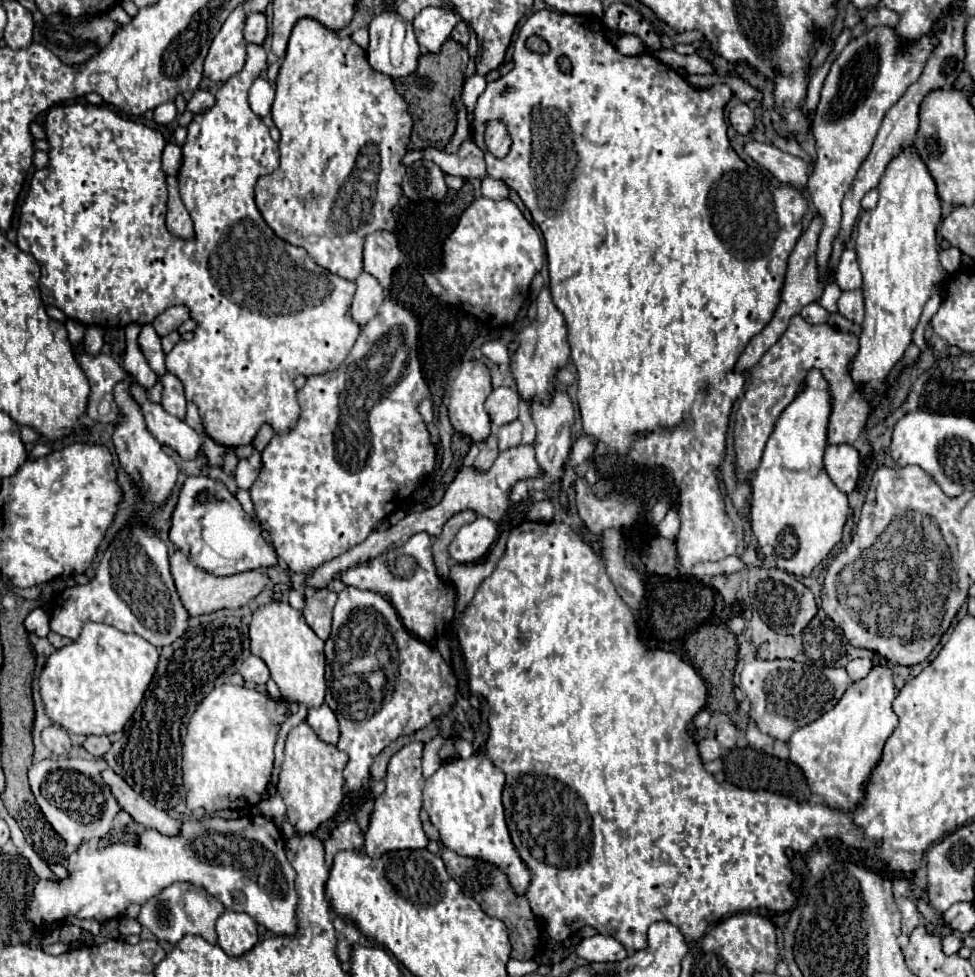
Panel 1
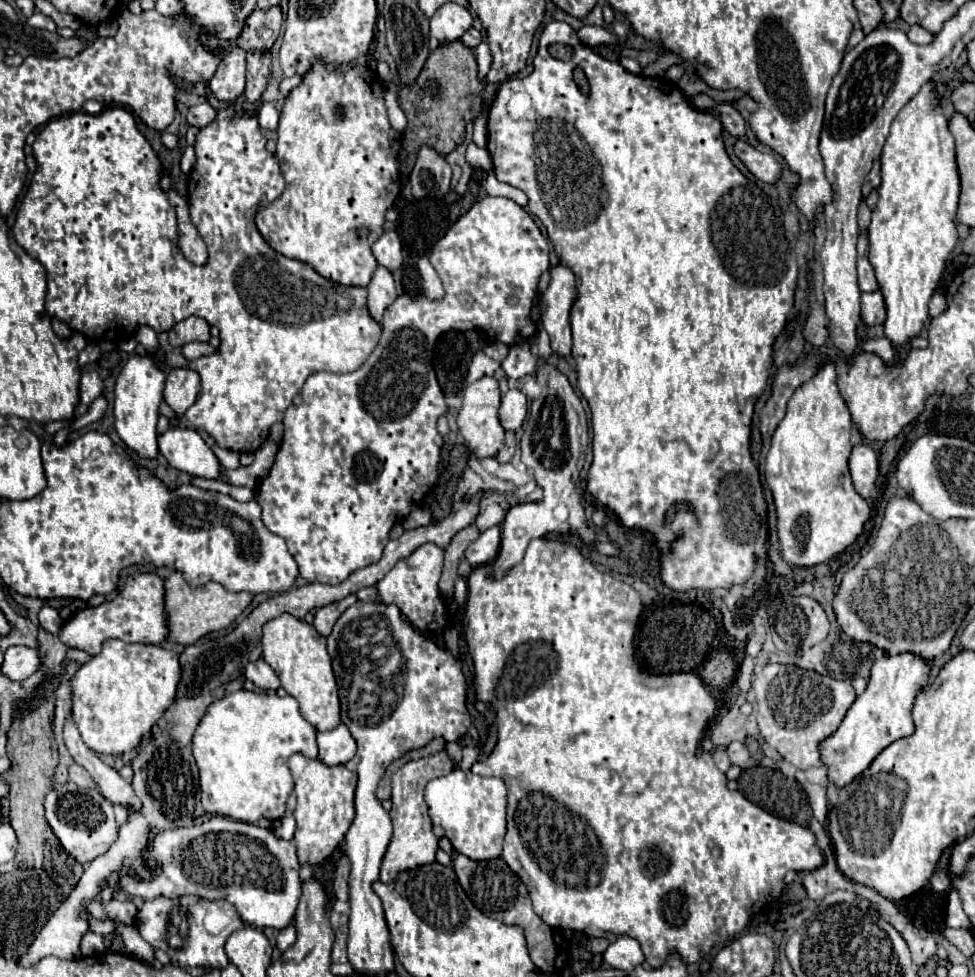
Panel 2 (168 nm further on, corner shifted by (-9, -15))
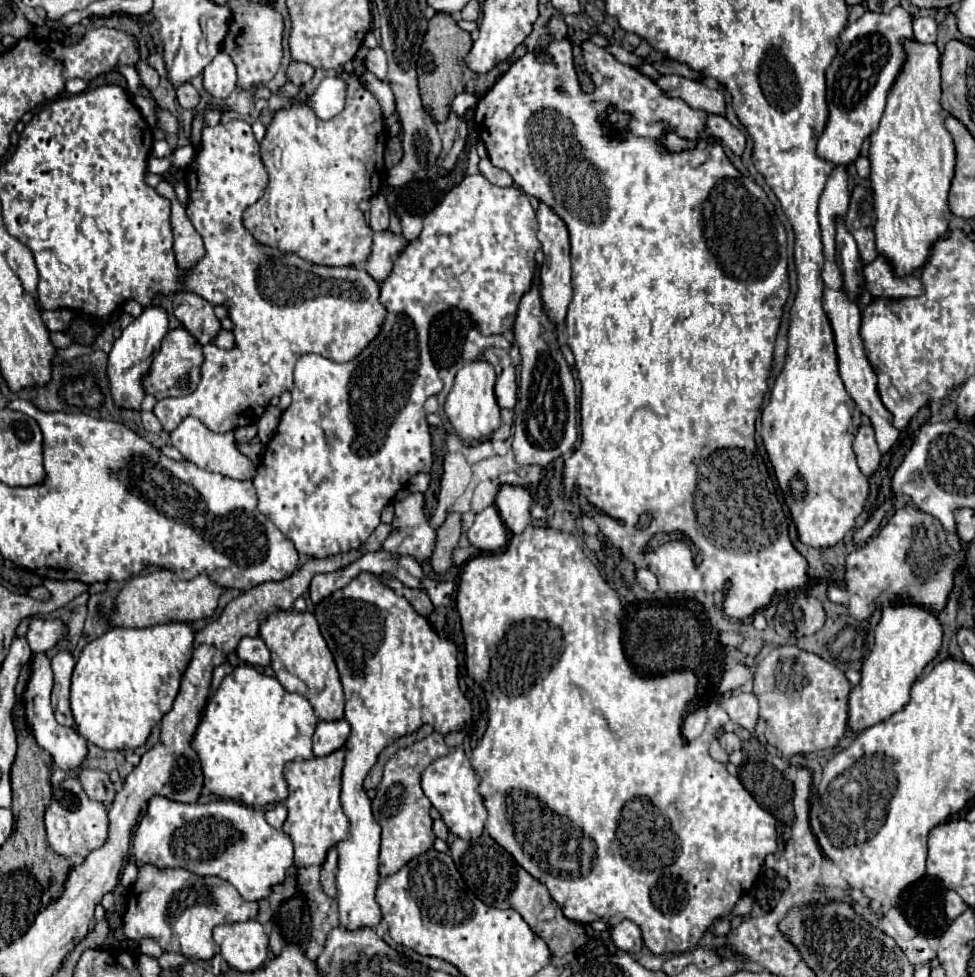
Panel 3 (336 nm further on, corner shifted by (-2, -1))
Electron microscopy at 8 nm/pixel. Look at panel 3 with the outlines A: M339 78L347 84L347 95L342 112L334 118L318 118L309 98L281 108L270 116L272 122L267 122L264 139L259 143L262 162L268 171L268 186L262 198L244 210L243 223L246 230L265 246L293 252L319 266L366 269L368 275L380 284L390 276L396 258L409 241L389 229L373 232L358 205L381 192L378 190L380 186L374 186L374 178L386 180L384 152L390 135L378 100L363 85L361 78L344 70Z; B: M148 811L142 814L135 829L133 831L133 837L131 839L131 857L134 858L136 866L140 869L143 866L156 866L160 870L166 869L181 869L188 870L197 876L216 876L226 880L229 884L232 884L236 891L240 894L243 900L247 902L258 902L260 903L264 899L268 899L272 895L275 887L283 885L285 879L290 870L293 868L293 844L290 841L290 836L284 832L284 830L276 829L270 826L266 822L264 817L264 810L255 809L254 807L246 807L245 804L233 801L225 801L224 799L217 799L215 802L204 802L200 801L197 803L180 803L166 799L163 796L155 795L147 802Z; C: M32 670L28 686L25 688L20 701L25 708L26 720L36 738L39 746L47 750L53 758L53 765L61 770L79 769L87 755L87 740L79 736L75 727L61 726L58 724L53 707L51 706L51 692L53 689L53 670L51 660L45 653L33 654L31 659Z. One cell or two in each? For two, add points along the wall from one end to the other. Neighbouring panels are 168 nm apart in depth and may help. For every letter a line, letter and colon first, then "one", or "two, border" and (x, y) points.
A: two, border (373, 232), (370, 253), (362, 266), (363, 268)
B: one
C: one

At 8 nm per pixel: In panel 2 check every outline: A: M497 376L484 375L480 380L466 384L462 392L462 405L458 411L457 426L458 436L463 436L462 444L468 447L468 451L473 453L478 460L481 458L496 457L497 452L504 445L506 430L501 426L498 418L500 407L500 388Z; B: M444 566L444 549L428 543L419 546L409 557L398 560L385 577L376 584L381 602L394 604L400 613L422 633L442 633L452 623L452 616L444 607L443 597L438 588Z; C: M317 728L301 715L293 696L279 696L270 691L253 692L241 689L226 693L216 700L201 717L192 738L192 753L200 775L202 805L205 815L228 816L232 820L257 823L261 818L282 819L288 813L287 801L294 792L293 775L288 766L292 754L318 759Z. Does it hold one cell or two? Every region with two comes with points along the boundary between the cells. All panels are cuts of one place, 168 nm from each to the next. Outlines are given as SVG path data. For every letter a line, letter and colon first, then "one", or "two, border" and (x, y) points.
A: one
B: one
C: one

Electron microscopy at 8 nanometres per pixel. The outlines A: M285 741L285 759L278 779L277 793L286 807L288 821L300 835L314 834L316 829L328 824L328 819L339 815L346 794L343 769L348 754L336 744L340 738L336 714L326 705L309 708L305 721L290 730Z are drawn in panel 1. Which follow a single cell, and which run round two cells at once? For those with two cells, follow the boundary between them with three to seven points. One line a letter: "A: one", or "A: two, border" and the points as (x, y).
A: two, border (306, 720), (307, 724), (324, 741), (335, 745)

